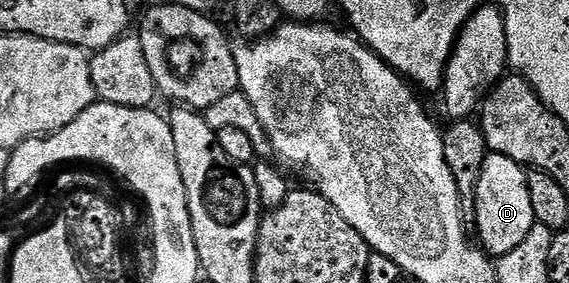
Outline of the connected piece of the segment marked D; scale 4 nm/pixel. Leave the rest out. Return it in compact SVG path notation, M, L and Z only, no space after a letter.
M487 154L480 169L480 177L474 190L474 223L478 226L478 239L483 251L491 257L512 253L535 225L532 201L528 194L528 171L512 157Z

